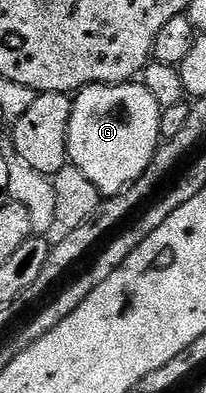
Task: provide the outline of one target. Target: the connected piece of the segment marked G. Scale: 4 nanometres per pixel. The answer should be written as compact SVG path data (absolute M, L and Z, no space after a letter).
M132 81L130 83L98 83L97 85L89 85L83 88L74 96L71 104L71 116L69 117L69 137L67 138L67 157L70 166L80 170L96 186L100 196L114 197L116 195L122 195L127 188L136 183L141 176L145 173L145 169L149 169L149 161L153 161L155 152L159 150L161 146L161 140L159 138L159 117L161 109L157 105L157 101L153 101L152 95L149 93L149 89L143 87L142 82Z

